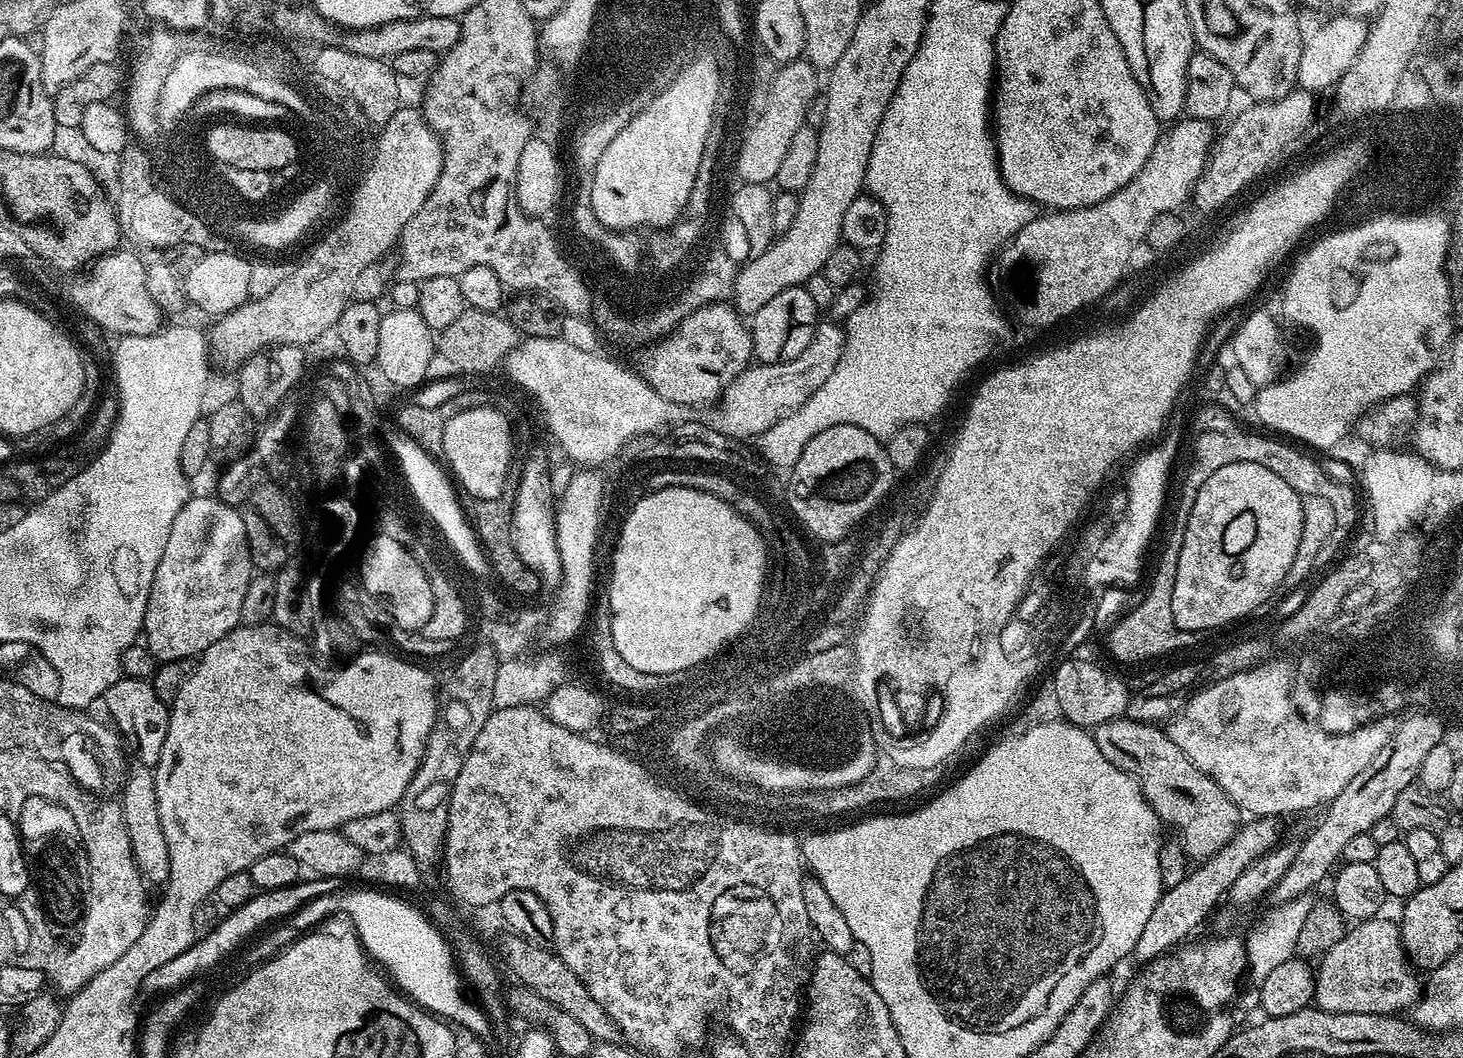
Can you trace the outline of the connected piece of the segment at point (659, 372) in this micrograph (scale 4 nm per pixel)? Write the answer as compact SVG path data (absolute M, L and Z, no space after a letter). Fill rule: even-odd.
M728 302L710 304L705 308L694 310L682 321L679 328L655 341L650 349L652 352L645 354L644 361L641 362L640 368L638 367L639 375L644 377L644 381L651 388L658 390L658 394L662 394L662 398L683 406L689 406L689 404L715 405L723 396L724 391L744 373L745 368L749 367L754 360L749 325L745 323L735 307Z

